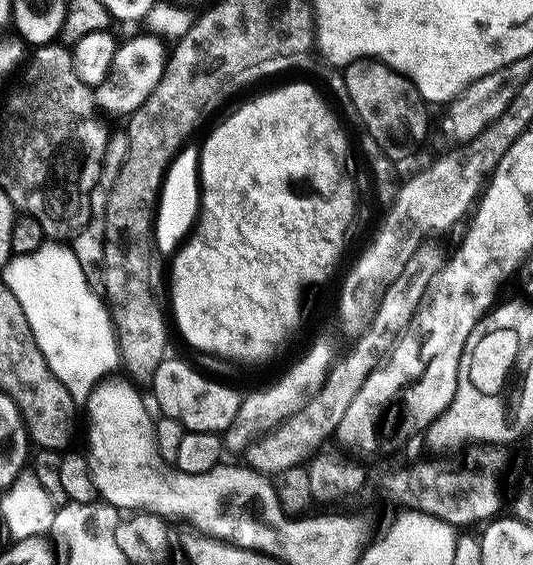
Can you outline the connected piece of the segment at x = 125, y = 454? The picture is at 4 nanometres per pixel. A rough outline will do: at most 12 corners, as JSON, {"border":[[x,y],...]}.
{"border":[[131,386],[87,400],[91,481],[125,513],[179,515],[268,548],[241,495],[274,484],[243,465],[206,476],[163,461]]}

